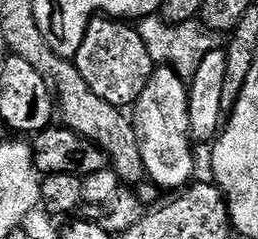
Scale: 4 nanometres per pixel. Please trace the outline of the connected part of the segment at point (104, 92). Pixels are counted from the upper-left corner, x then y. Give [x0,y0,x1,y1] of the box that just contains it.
[73,16,157,108]

